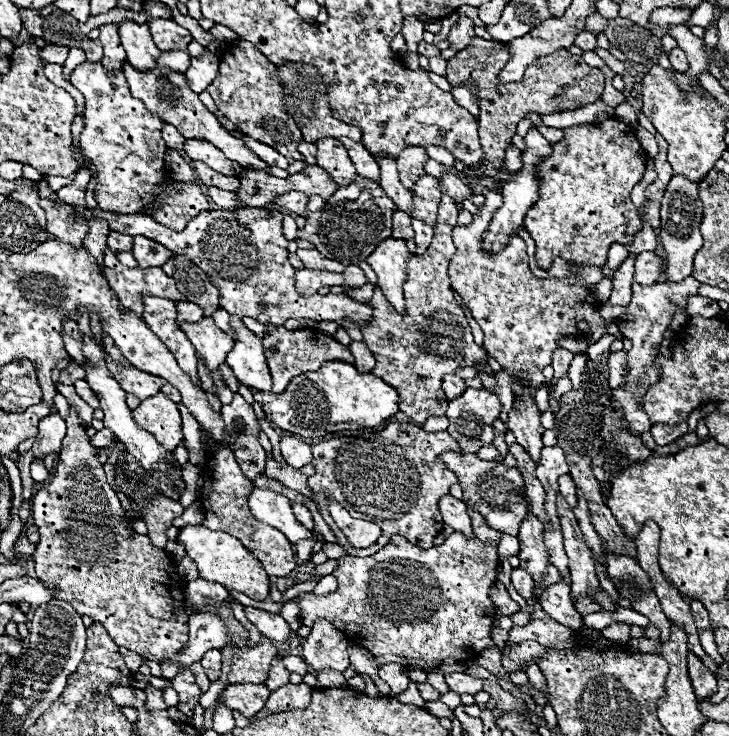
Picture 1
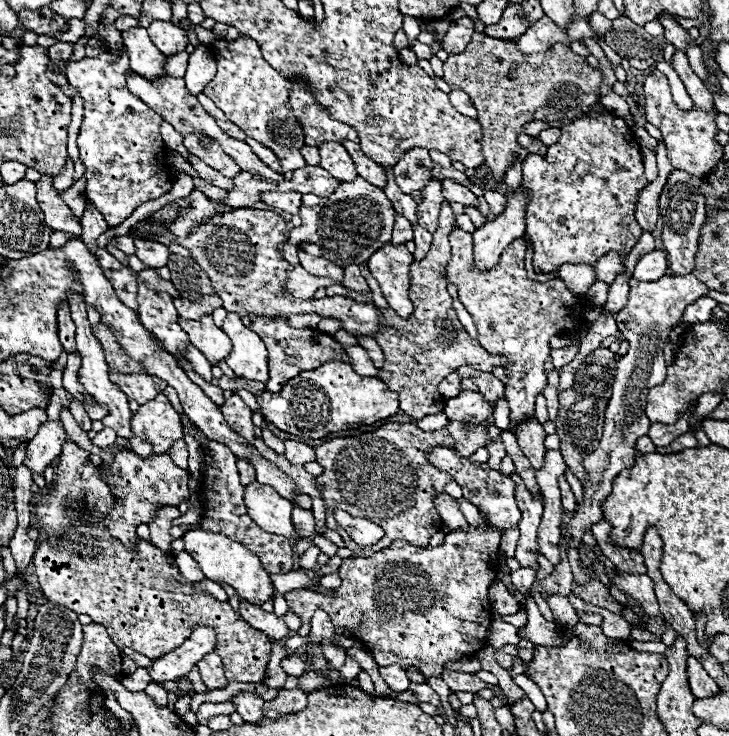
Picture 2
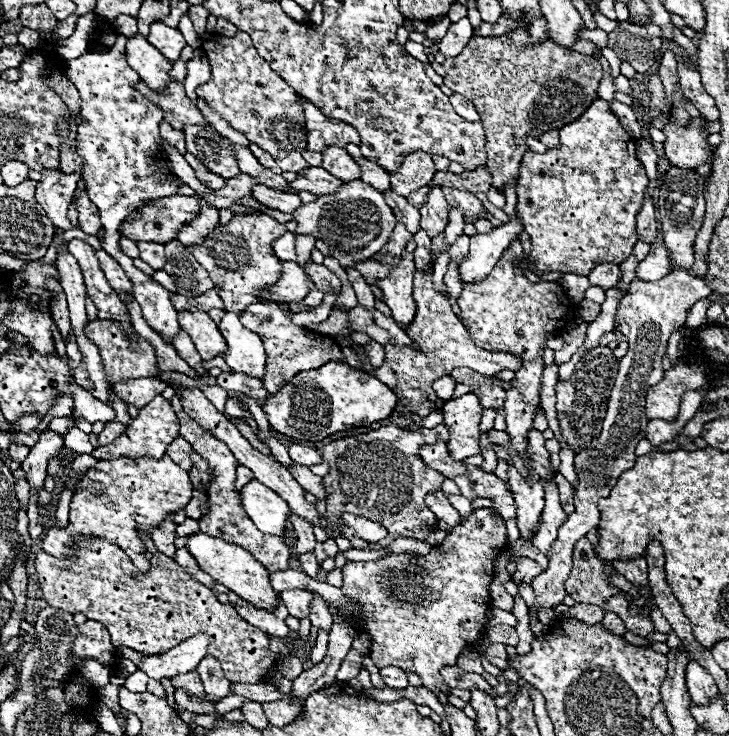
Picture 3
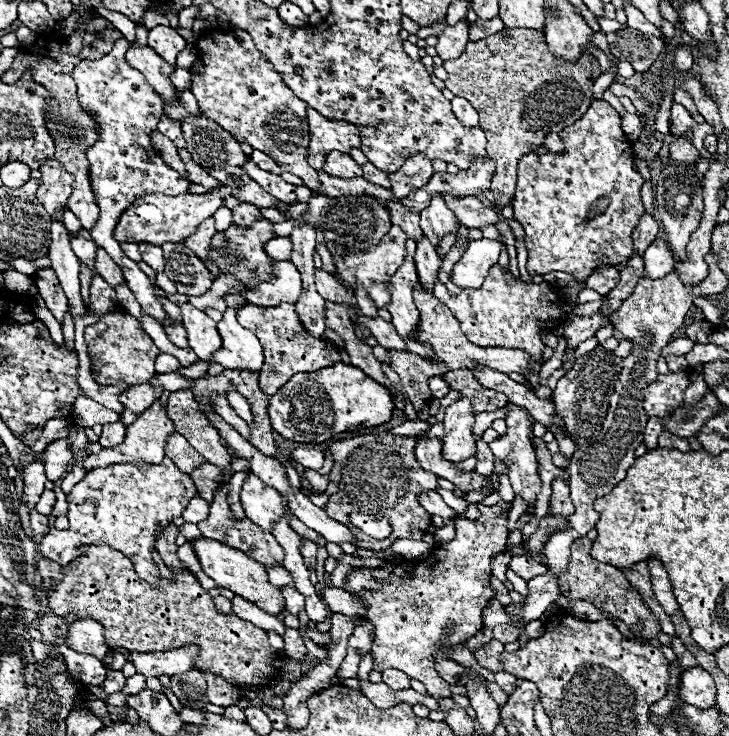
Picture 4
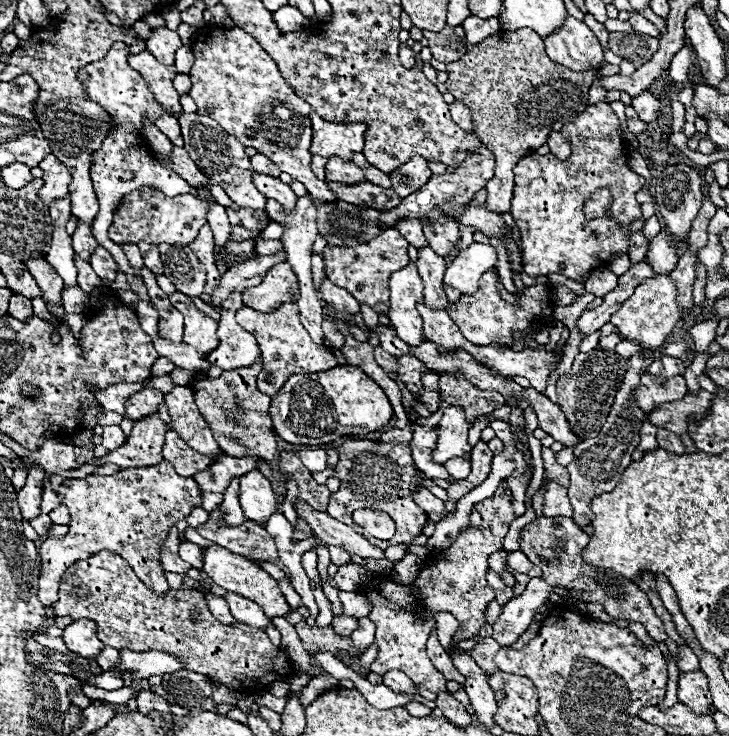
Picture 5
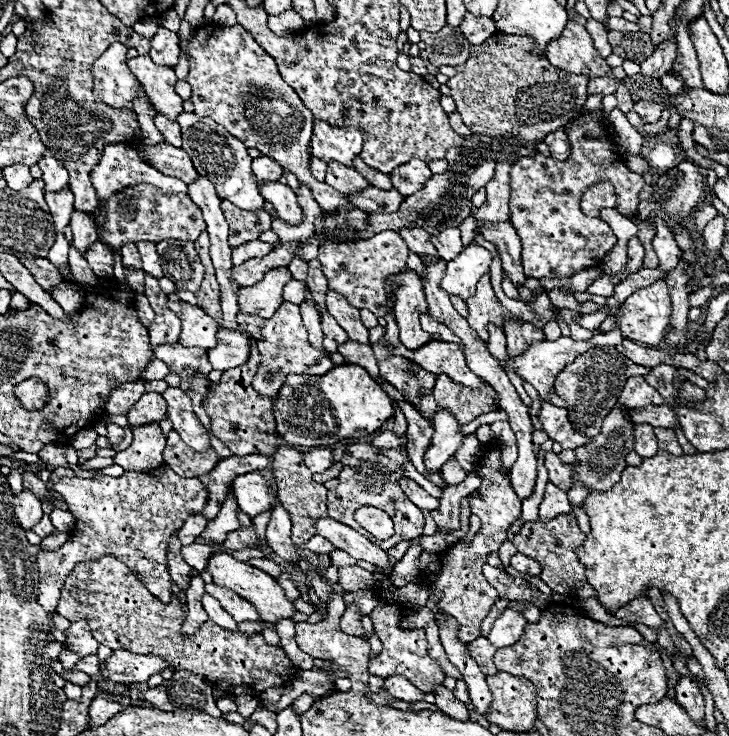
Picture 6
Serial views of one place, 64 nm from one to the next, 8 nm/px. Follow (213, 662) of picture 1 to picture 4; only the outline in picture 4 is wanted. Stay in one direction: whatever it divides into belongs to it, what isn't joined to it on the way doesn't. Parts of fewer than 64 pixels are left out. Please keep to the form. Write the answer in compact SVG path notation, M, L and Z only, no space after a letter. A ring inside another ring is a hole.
M202 672L204 680L206 680L206 696L210 698L212 704L216 706L232 706L238 698L240 698L240 692L236 686L228 684L222 676L216 676L212 672Z

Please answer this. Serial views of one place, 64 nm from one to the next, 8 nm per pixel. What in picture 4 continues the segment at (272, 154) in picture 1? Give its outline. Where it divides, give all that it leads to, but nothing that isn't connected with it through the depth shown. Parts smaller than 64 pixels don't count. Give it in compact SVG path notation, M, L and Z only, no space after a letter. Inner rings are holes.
M254 150L254 152L250 154L250 158L252 158L252 162L254 162L258 168L262 168L262 170L266 170L266 172L272 172L272 174L282 174L280 166L278 166L270 156L266 156L264 152Z

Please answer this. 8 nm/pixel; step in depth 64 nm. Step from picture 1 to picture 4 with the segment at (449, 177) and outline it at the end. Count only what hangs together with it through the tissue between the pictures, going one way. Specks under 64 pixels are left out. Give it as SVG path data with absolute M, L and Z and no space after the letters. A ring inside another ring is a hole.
M444 194L444 200L446 200L448 208L456 214L456 218L460 220L462 226L480 228L484 224L496 224L498 222L498 214L494 210L486 208L476 196L456 198L452 194Z

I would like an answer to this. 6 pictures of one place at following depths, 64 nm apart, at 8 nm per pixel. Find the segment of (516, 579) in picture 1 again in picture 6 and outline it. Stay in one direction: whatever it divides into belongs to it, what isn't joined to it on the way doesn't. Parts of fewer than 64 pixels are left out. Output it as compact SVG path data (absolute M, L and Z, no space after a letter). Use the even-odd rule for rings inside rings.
M514 554L510 558L510 566L516 568L518 572L524 572L524 574L530 574L530 576L540 576L540 564L524 554Z

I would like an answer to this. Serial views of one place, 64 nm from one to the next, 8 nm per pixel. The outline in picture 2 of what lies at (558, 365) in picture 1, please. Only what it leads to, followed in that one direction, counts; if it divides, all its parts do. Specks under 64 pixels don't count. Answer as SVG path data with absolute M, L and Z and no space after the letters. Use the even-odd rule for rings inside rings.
M568 346L568 348L552 348L552 362L554 362L554 368L560 372L566 364L572 362L572 358L576 356L578 352L578 346Z

